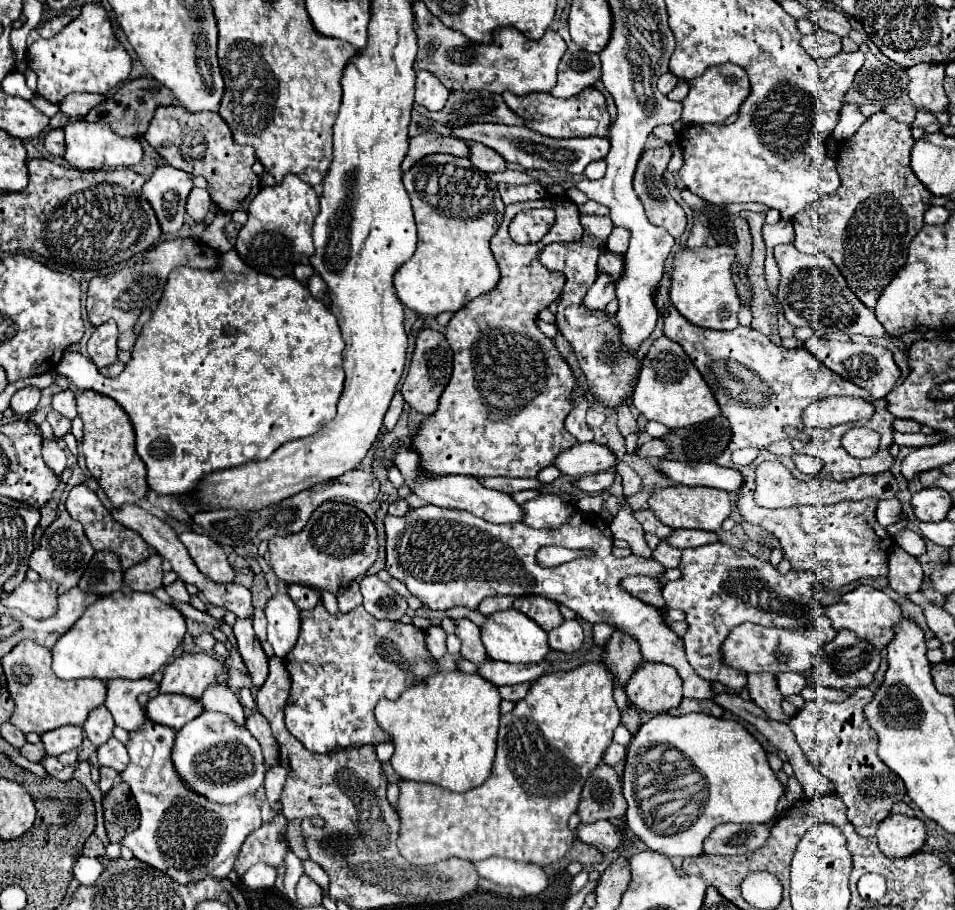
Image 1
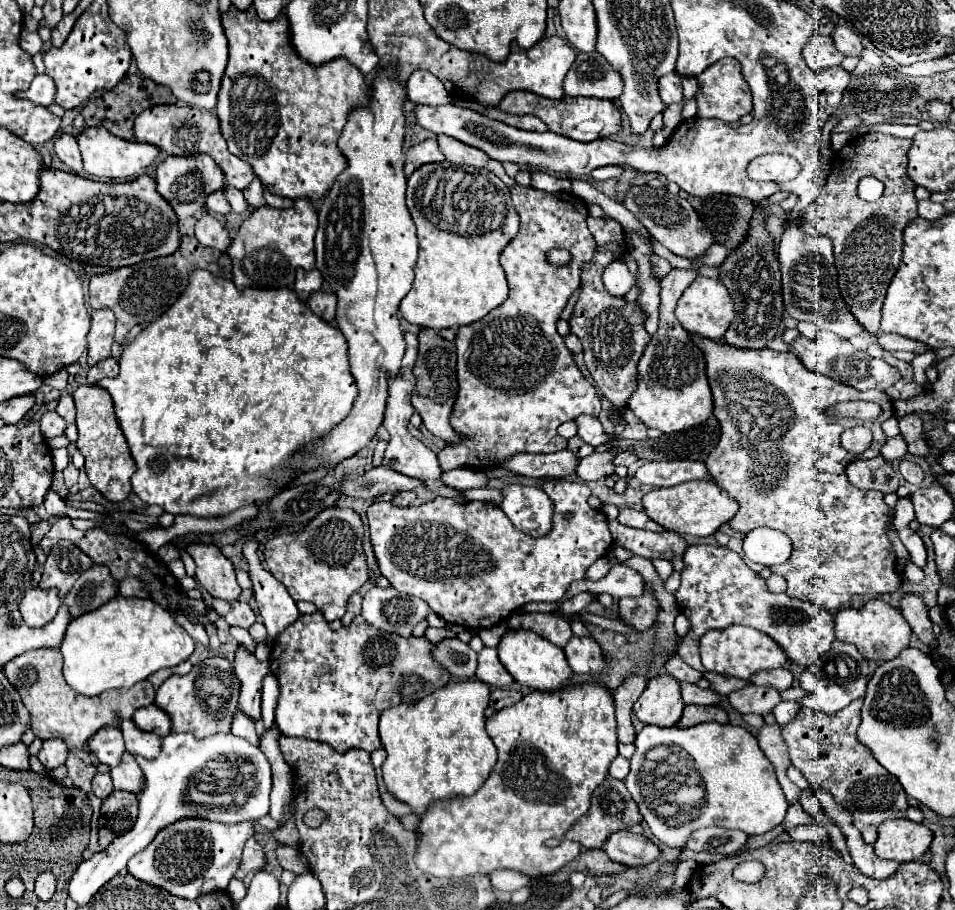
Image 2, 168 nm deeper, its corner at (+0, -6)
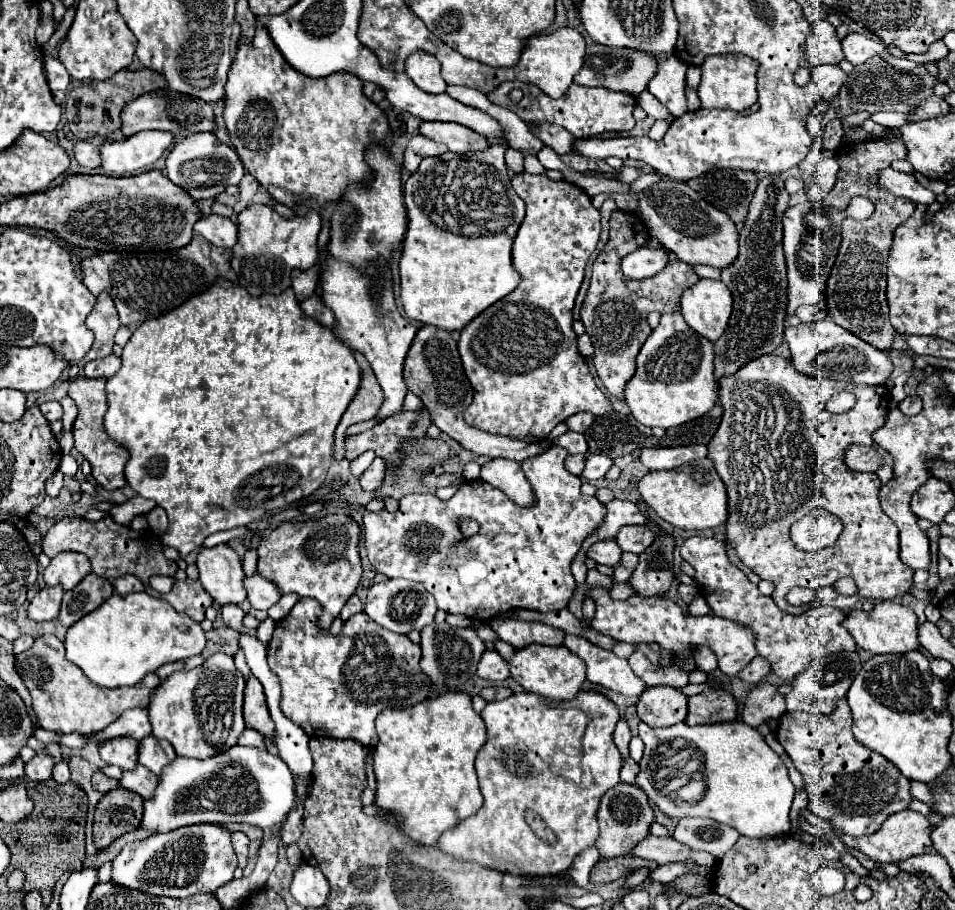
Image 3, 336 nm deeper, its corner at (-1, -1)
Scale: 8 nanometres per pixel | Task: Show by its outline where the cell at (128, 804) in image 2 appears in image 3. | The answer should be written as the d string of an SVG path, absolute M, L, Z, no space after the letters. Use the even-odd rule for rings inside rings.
M123 787L105 793L97 803L93 821L93 843L97 851L109 847L123 833L137 829L141 825L141 817L143 799L137 793Z

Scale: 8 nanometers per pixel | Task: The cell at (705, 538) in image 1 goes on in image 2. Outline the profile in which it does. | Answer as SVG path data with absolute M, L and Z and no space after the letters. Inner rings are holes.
M616 520L608 522L610 532L616 546L628 548L632 554L644 558L666 558L672 560L674 556L682 556L688 548L688 542L676 532L644 532L636 528L626 528Z

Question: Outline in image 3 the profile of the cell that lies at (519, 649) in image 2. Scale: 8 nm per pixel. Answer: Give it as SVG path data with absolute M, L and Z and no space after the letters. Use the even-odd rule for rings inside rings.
M529 645L523 649L517 649L511 663L511 677L529 693L537 693L541 697L547 697L551 701L569 701L573 699L585 683L585 663L581 657L571 653L569 649L561 647L545 647L545 645Z

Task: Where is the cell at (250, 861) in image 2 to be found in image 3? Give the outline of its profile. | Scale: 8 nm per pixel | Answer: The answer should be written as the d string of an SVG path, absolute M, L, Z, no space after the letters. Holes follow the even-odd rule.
M231 833L231 841L233 841L233 849L235 855L239 859L239 867L243 869L247 865L247 853L249 853L249 837L245 833Z

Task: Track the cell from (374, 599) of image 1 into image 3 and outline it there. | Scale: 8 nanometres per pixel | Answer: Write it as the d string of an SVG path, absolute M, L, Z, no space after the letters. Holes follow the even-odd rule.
M389 579L385 583L377 583L369 589L367 593L367 603L365 603L365 613L381 627L399 633L399 635L407 635L409 631L417 629L421 631L425 625L433 623L435 617L435 599L433 595L419 583L413 583L409 579Z

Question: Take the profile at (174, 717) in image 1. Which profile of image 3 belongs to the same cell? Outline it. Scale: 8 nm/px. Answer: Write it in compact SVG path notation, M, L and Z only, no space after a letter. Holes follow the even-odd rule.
M127 709L117 721L113 721L113 725L105 727L101 733L93 733L93 741L97 745L109 739L117 739L117 737L131 737L131 739L141 741L147 735L151 735L147 709Z

